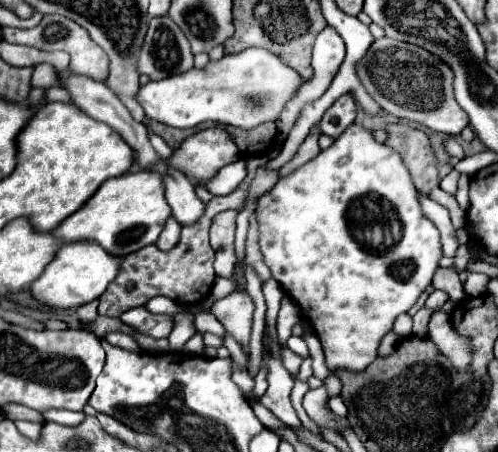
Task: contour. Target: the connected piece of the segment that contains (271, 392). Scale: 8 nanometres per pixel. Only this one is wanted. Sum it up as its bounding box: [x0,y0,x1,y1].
[259,331,301,427]

